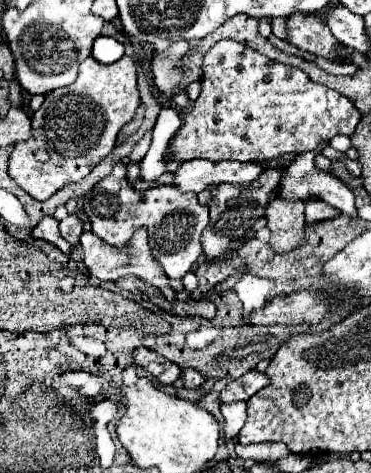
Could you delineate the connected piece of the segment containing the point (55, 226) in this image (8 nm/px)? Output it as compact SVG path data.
M45 217L45 219L41 219L39 225L31 231L31 235L33 235L35 239L43 239L43 241L55 245L55 247L57 247L59 251L63 251L65 255L69 255L69 251L71 251L71 245L69 245L69 243L61 237L61 233L59 233L59 221L57 221L55 217Z

